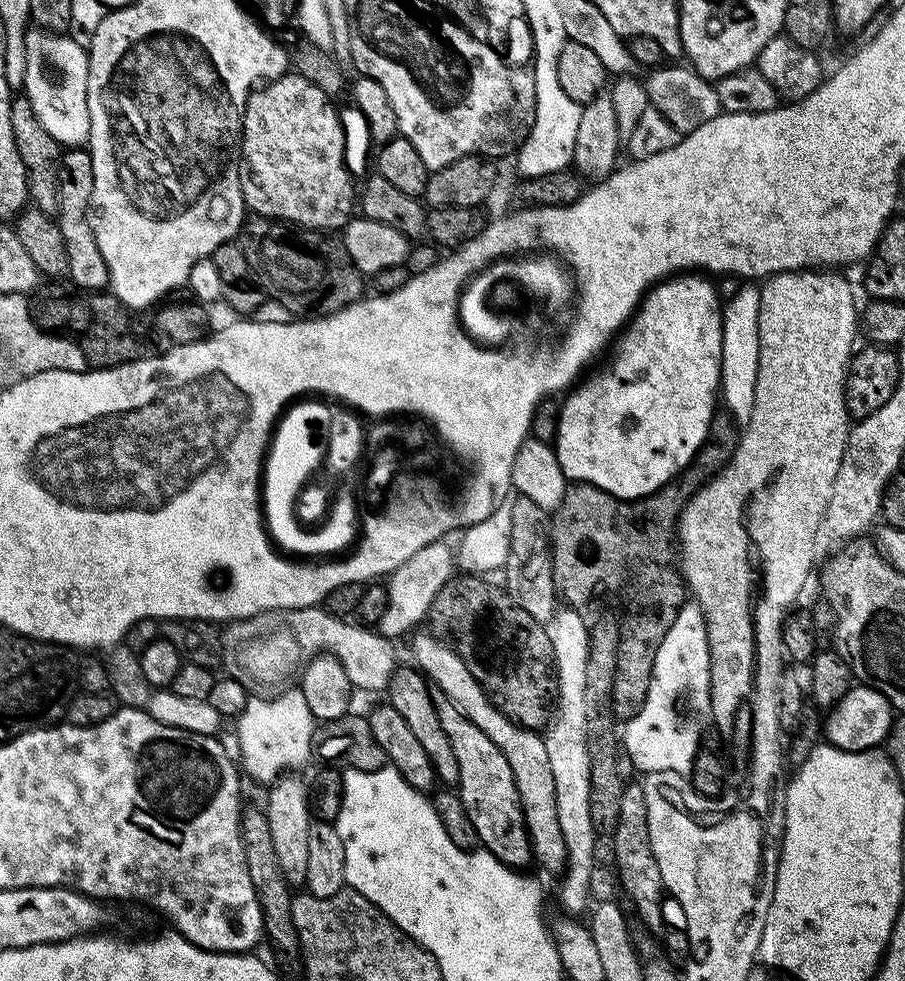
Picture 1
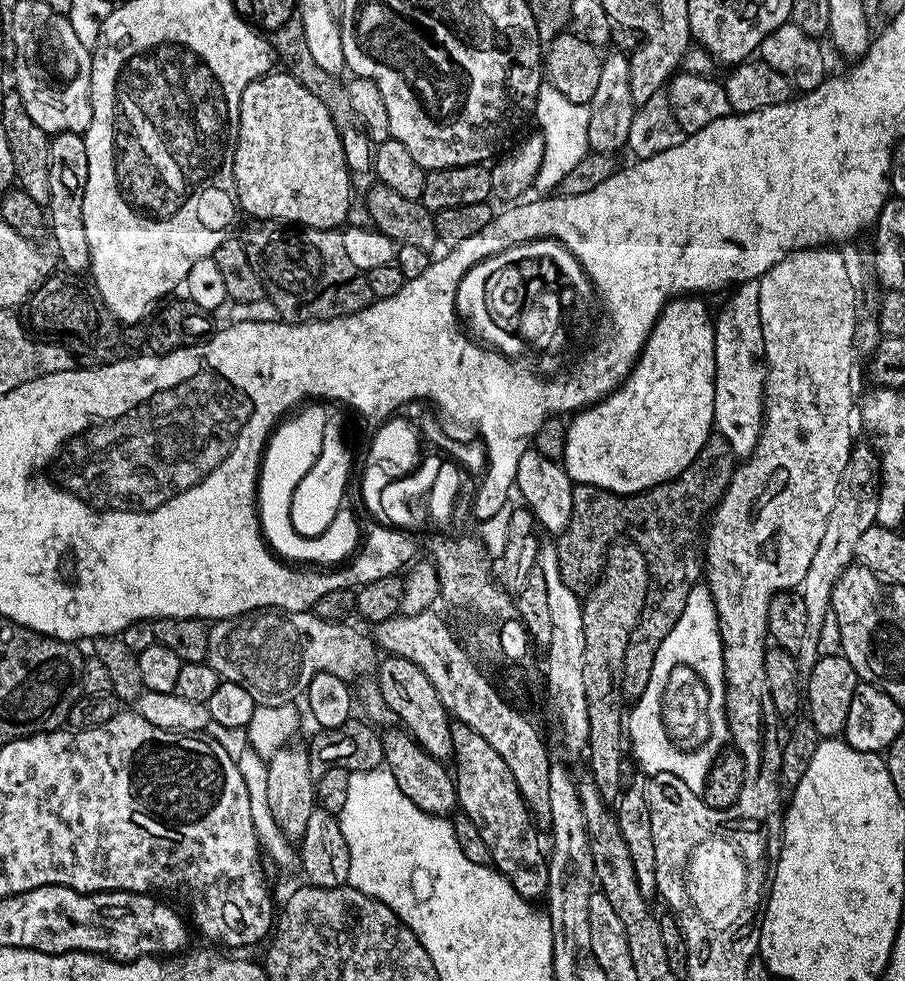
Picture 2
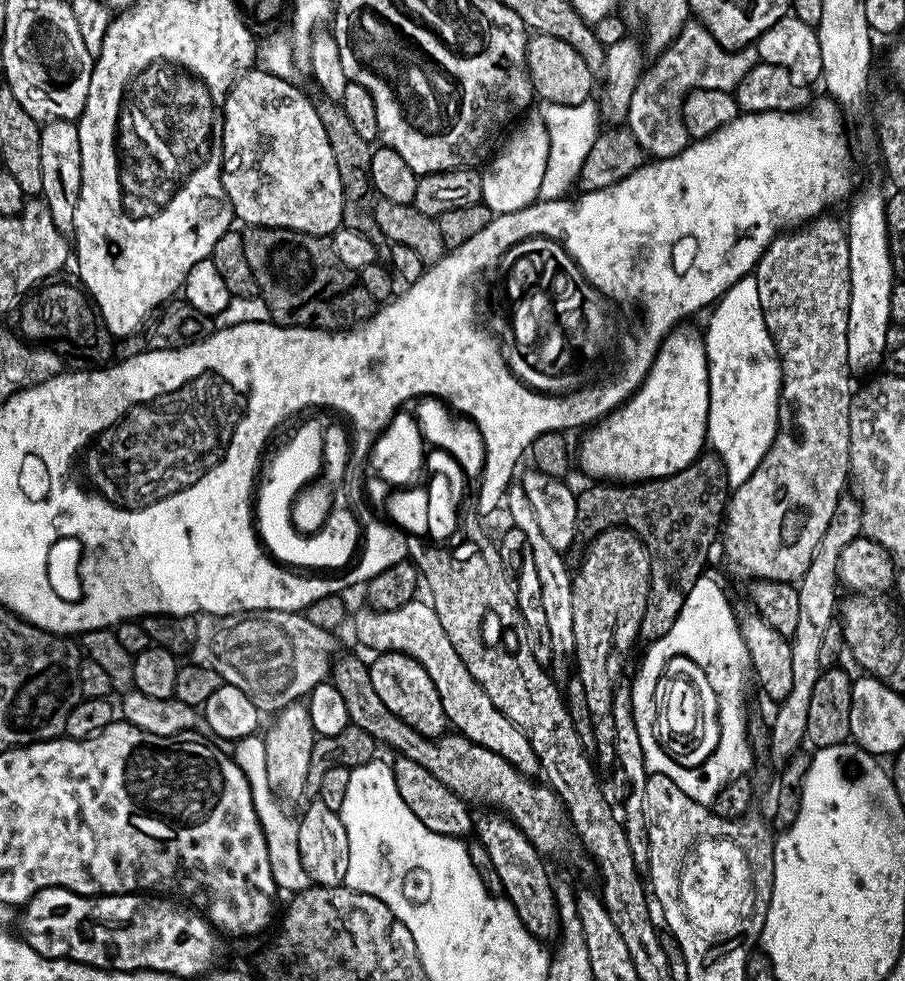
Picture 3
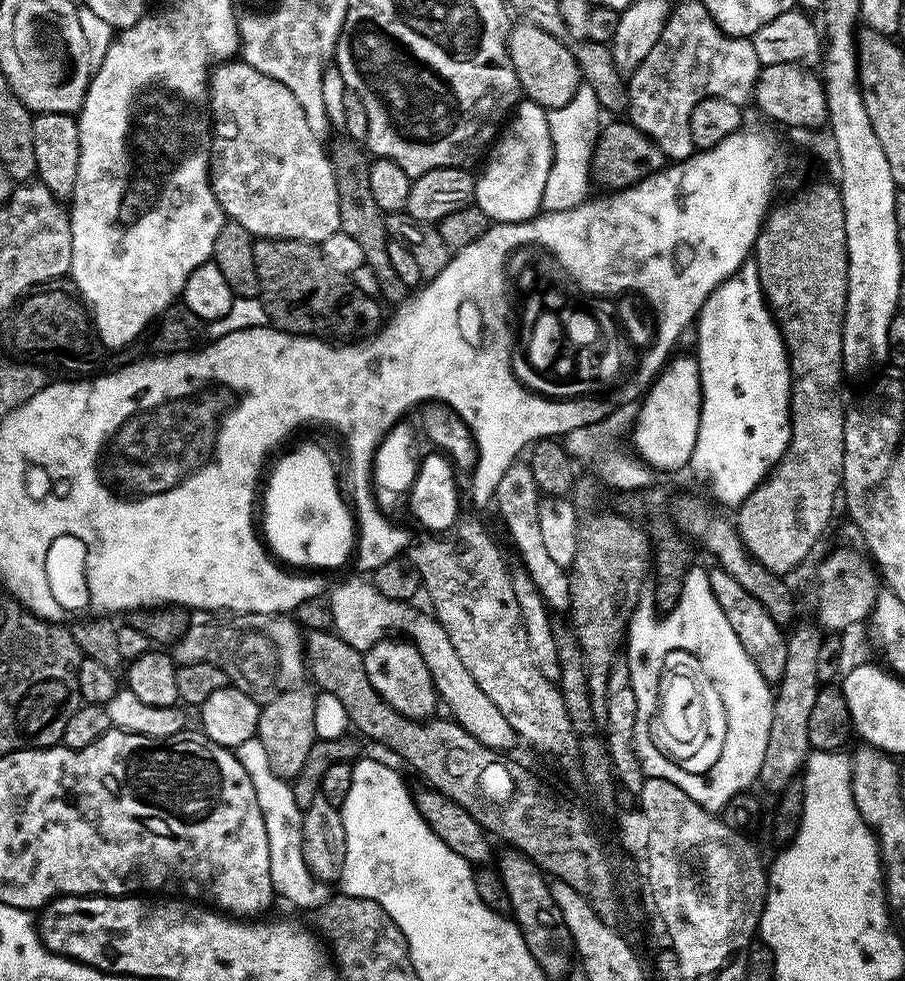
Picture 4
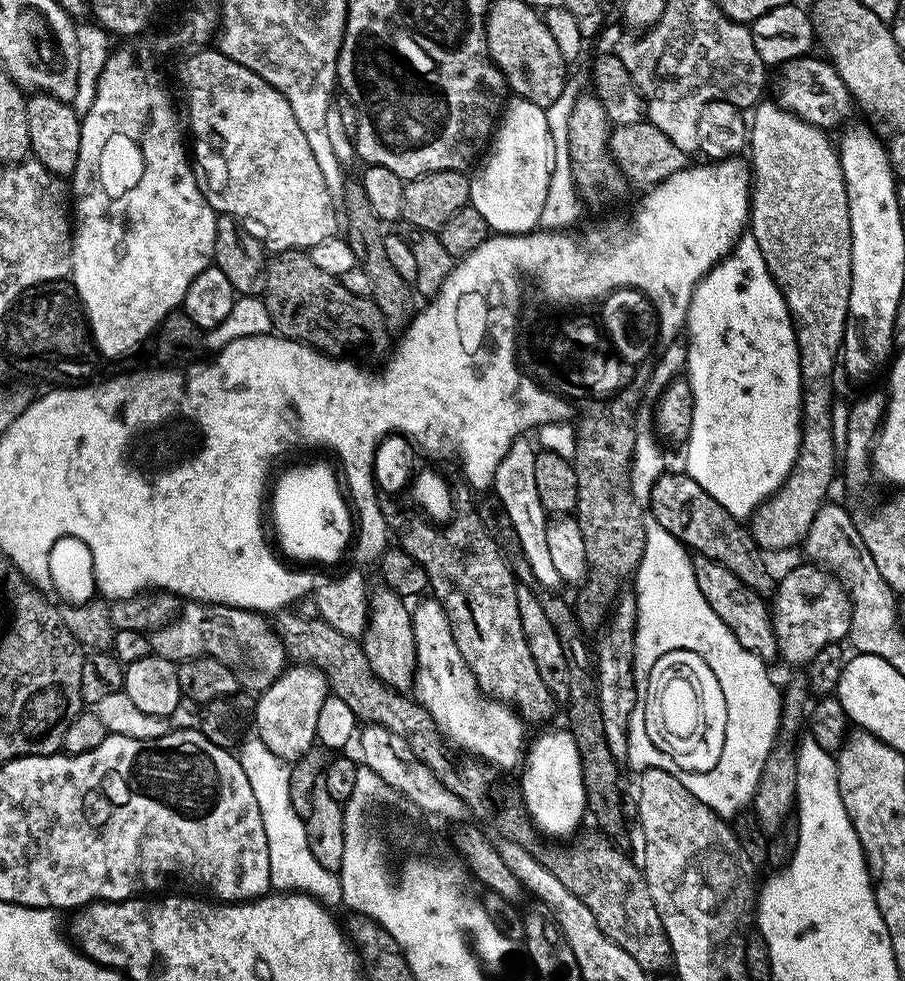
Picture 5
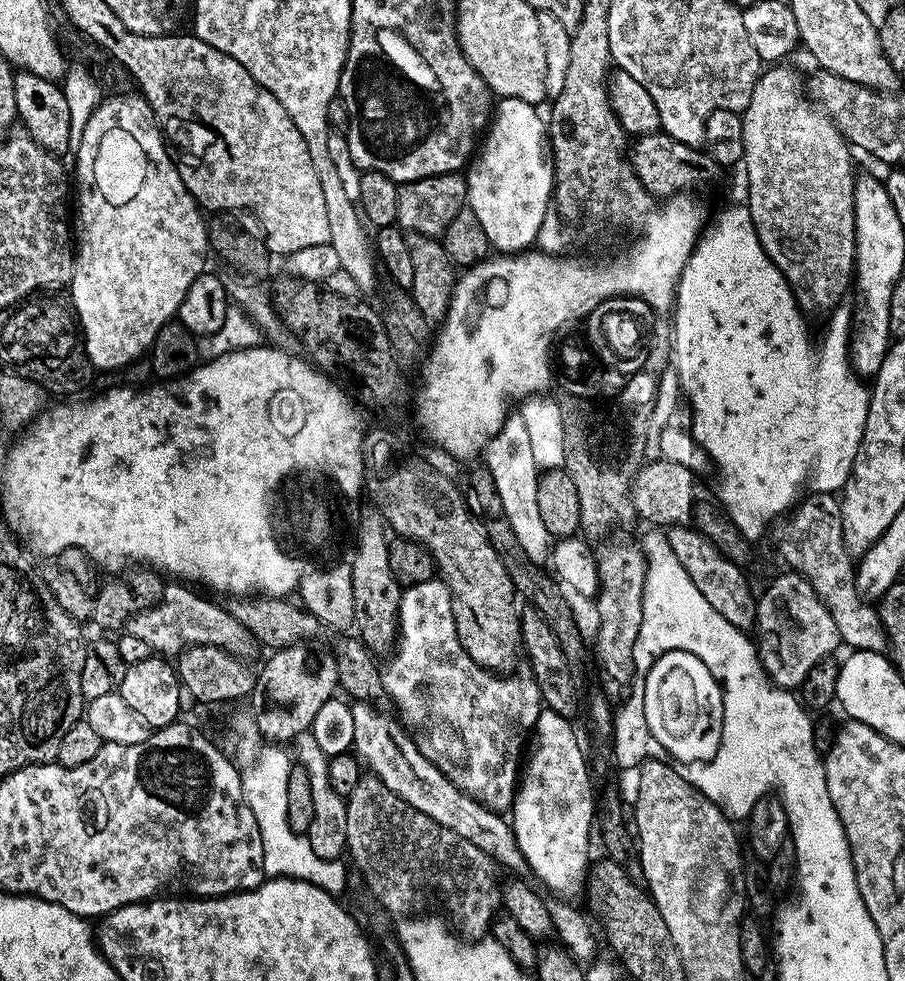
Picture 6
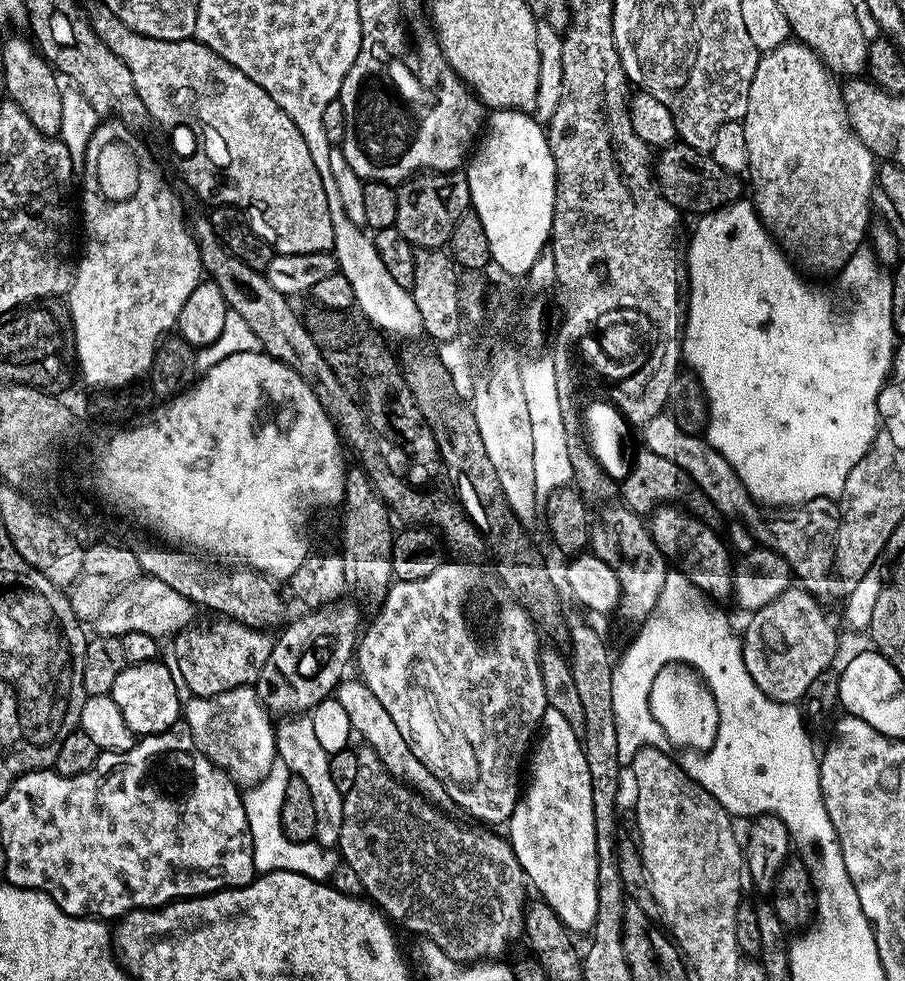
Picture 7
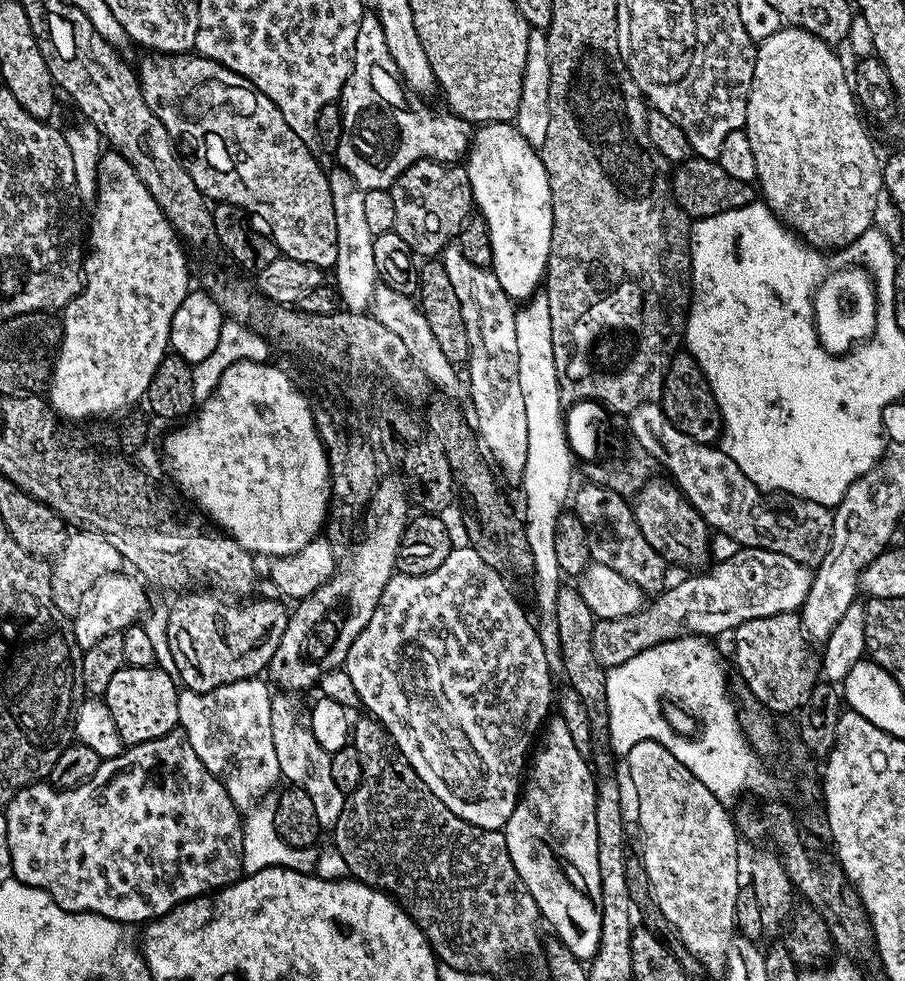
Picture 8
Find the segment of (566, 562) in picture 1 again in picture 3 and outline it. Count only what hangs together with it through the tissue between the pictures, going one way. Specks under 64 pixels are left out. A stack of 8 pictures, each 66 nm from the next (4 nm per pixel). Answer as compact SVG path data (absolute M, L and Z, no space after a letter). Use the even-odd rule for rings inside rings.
M701 454L690 466L681 472L675 472L675 479L661 480L659 484L652 484L647 488L628 489L627 491L608 491L600 482L592 482L589 488L579 489L576 505L578 506L578 521L589 528L589 533L605 532L608 528L628 528L639 536L650 554L650 586L648 605L644 621L640 624L640 631L645 641L657 640L678 618L694 582L705 575L708 555L712 552L712 543L717 543L718 533L722 528L722 521L726 515L730 485L720 460L714 454Z

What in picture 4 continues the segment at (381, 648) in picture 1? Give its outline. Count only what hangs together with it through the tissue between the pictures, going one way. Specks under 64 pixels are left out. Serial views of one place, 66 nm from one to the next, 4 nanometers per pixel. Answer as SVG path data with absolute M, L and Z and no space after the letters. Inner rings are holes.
M193 611L186 634L171 645L170 655L177 665L210 662L218 666L231 687L261 702L297 687L306 676L306 640L300 625L288 614Z

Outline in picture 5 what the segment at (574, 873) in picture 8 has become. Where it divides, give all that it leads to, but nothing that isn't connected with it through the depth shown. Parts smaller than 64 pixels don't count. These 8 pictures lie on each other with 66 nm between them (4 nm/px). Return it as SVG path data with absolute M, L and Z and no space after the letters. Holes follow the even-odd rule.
M560 728L542 733L533 744L531 741L527 745L526 755L522 760L524 773L520 776L518 795L524 805L524 811L532 821L533 829L542 834L546 832L550 836L572 838L577 835L576 827L586 820L588 803L584 783L577 783L575 779L568 780L568 768L579 769L580 755L572 733Z

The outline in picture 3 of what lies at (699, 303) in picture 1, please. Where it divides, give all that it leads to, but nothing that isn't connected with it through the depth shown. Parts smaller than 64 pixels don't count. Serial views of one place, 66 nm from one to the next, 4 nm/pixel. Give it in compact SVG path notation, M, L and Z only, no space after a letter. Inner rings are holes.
M677 326L660 343L642 386L610 415L583 433L580 468L588 478L652 476L681 472L706 448L708 434L708 359L703 335L695 327Z

